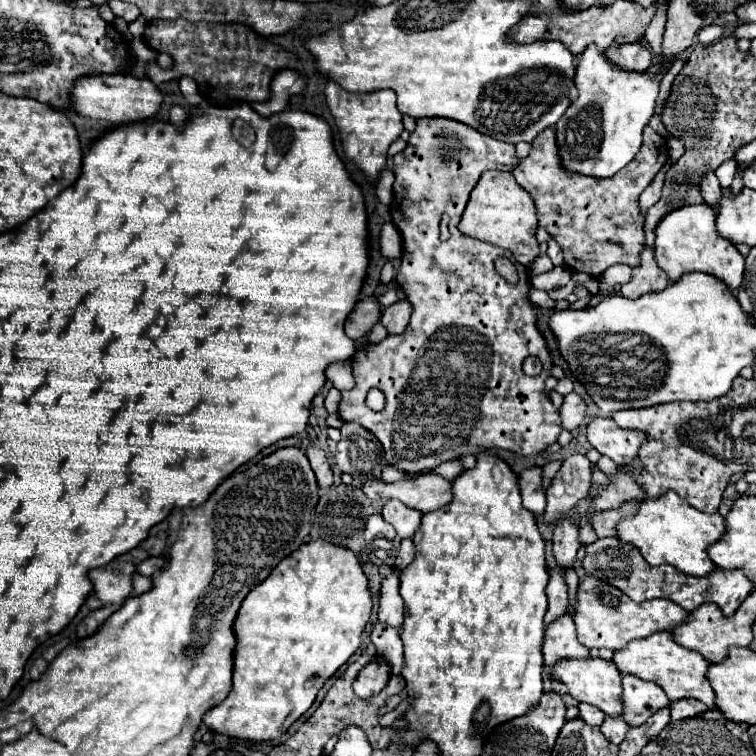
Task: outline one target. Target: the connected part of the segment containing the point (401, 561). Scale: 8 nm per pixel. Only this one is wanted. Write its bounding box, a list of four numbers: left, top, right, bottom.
[395,539,415,569]

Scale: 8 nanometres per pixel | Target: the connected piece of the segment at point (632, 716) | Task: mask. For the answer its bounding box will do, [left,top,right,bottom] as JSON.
[623,675,671,727]

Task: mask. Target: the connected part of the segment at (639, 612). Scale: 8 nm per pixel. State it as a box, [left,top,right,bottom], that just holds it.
[571,575,687,651]

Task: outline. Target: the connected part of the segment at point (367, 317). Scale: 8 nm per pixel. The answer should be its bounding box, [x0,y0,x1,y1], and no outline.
[345,297,381,339]

